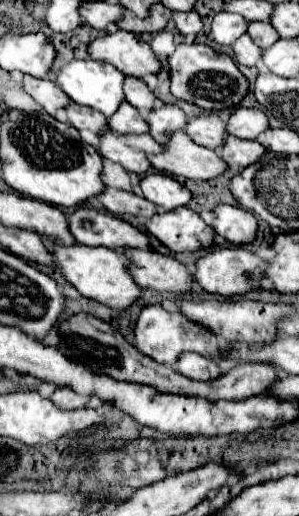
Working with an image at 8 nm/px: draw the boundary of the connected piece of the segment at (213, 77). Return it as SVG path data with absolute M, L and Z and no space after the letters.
M178 45L176 51L170 55L170 91L174 97L194 103L202 109L208 111L222 111L222 109L236 109L244 97L250 91L250 83L248 79L240 73L240 69L236 67L236 63L224 55L214 51L208 45Z

